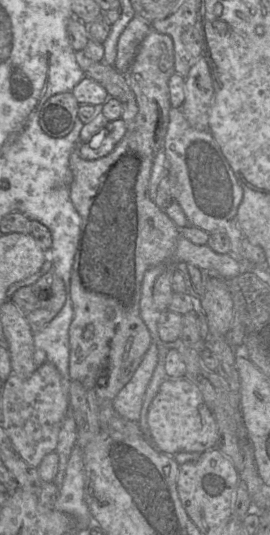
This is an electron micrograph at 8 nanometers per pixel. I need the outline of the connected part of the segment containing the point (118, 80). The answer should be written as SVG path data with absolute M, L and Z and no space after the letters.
M84 50L75 51L75 54L76 60L86 77L100 83L110 97L119 100L121 103L126 103L126 100L135 98L124 73L119 72L114 65L106 65L103 61L92 61L85 55Z

